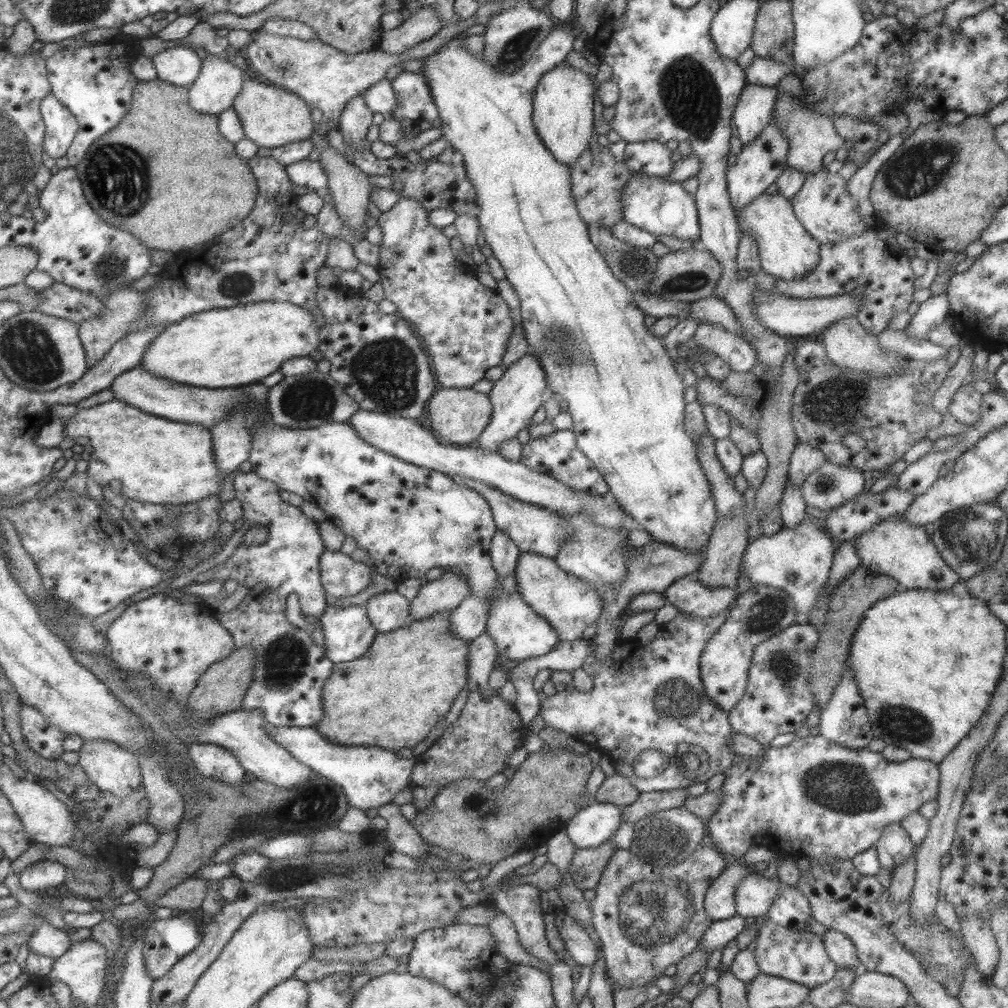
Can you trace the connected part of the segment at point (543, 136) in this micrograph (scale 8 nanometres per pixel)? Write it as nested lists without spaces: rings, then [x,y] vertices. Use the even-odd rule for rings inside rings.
[[[561,62],[541,75],[533,95],[532,121],[543,146],[553,158],[567,167],[585,152],[593,128],[595,81],[580,70]]]

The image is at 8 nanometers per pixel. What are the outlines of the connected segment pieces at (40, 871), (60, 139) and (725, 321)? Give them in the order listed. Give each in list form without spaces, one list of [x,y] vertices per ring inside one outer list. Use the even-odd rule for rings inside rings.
[[[43,859],[30,865],[19,875],[20,887],[31,893],[35,890],[55,888],[64,883],[67,869],[60,863]]]
[[[50,92],[41,101],[41,116],[45,121],[44,149],[54,159],[64,156],[76,136],[78,122],[72,111]]]
[[[714,296],[691,302],[687,318],[719,325],[726,331],[744,338],[742,330],[736,324],[736,318],[730,308],[722,300]]]

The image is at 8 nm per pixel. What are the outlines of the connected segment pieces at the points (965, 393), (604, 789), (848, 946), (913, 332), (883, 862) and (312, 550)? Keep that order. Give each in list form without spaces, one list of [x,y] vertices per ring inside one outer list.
[[[973,384],[960,386],[951,398],[948,412],[957,421],[965,426],[977,423],[982,394],[973,388]]]
[[[615,772],[610,777],[604,777],[594,794],[594,800],[598,803],[609,803],[622,808],[630,805],[638,794],[638,790],[628,781],[628,778]]]
[[[828,930],[822,938],[826,955],[831,962],[838,967],[851,967],[855,974],[863,972],[863,968],[857,960],[853,943],[847,936],[835,932],[835,930]]]
[[[945,293],[930,296],[919,303],[917,311],[910,316],[910,321],[903,330],[909,338],[927,340],[928,332],[939,324],[945,322],[949,312],[948,300]]]
[[[896,822],[883,829],[874,847],[879,865],[891,874],[899,867],[899,863],[905,864],[915,845],[900,823]]]
[[[253,471],[239,473],[233,478],[234,498],[241,503],[244,523],[267,527],[268,535],[260,545],[238,545],[224,562],[211,567],[212,580],[234,580],[235,584],[245,586],[247,593],[235,609],[217,615],[221,626],[231,635],[233,651],[241,647],[251,647],[253,651],[251,682],[243,695],[241,710],[259,710],[266,723],[280,727],[311,727],[323,716],[320,707],[321,687],[331,674],[333,662],[327,659],[324,650],[316,646],[306,630],[293,626],[286,617],[286,598],[289,593],[298,596],[300,611],[311,620],[318,618],[325,608],[325,591],[320,583],[319,555],[322,553],[323,541],[319,537],[317,522],[306,518],[301,510],[289,506],[281,500],[274,482],[263,480]]]

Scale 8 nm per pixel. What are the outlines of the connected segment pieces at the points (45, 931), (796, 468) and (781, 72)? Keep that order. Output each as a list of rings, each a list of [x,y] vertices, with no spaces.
[[[41,922],[27,944],[29,952],[56,959],[69,948],[69,934],[46,922]]]
[[[798,442],[793,448],[788,462],[787,479],[790,480],[790,483],[799,487],[808,477],[808,474],[817,470],[825,461],[826,459],[819,450]]]
[[[755,55],[744,72],[749,84],[759,86],[776,86],[779,80],[787,74],[795,74],[789,63],[770,61]]]

